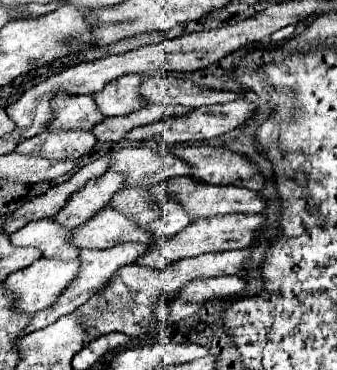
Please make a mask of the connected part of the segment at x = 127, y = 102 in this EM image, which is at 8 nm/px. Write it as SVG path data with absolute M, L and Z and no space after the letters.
M123 75L121 79L115 79L109 83L103 91L93 95L97 107L103 111L107 117L115 115L129 115L137 111L141 105L145 107L147 103L141 99L141 83L145 75Z

